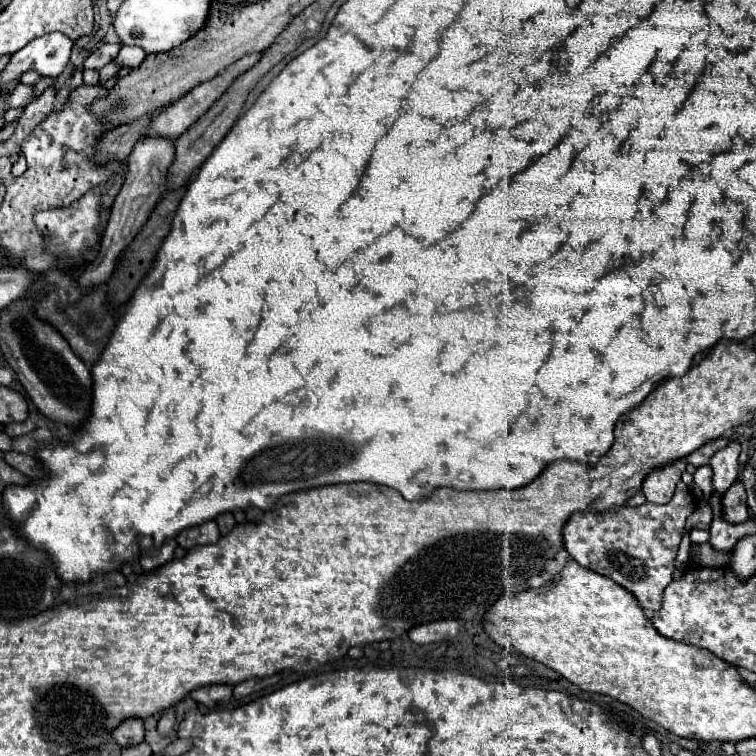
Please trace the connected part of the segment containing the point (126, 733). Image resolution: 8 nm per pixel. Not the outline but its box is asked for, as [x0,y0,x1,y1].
[112,719,144,747]

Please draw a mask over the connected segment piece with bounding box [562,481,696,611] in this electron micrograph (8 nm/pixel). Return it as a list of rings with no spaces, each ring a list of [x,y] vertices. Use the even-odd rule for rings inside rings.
[[[680,481],[668,505],[624,505],[606,511],[604,515],[576,513],[564,525],[564,547],[582,567],[610,577],[612,581],[628,589],[640,601],[642,609],[658,611],[662,605],[662,593],[676,571],[676,553],[684,537],[686,519],[692,515],[694,509],[696,499]]]

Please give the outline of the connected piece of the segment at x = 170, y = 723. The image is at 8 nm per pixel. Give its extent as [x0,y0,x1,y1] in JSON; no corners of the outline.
[158,708,176,736]

